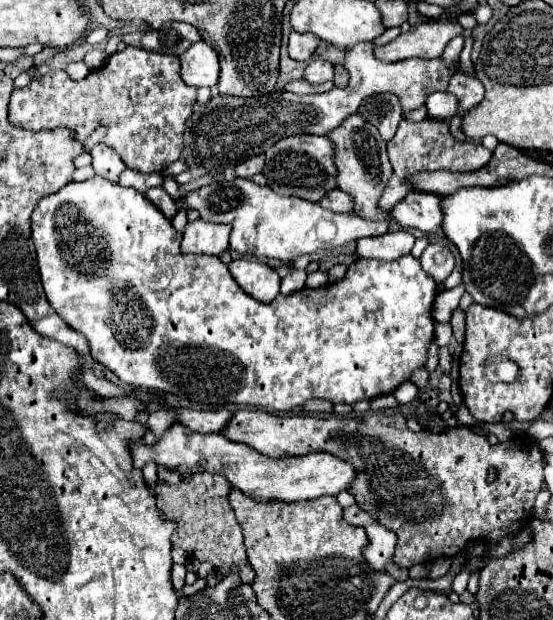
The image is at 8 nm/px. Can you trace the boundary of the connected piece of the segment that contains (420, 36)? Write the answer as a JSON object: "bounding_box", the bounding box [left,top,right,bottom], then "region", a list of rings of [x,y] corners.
{"bounding_box":[373,21,463,61],"region":[[[435,21],[421,23],[411,27],[407,33],[401,33],[397,39],[377,45],[373,49],[375,57],[381,61],[403,61],[409,57],[425,57],[435,59],[441,57],[445,45],[455,35],[461,35],[463,27],[455,21]]]}

